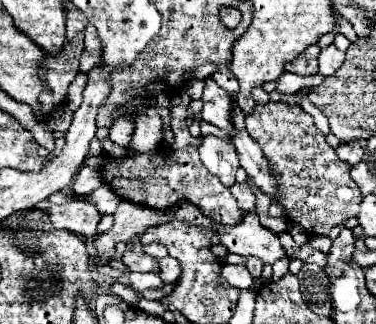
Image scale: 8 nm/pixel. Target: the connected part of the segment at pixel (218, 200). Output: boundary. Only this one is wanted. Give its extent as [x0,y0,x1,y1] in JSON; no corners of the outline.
[101,89,245,225]

